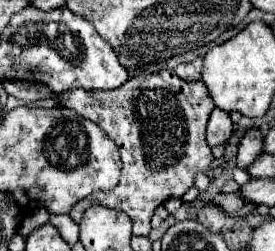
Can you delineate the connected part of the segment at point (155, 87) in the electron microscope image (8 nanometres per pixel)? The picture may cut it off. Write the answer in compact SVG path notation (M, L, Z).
M167 69L133 75L125 85L111 91L71 89L61 93L59 101L97 123L115 141L123 161L121 181L113 191L91 193L71 209L69 215L77 223L91 205L105 205L131 217L133 235L149 235L153 211L169 197L183 197L193 187L195 175L207 173L215 161L205 141L205 127L215 105L203 81L189 83Z

